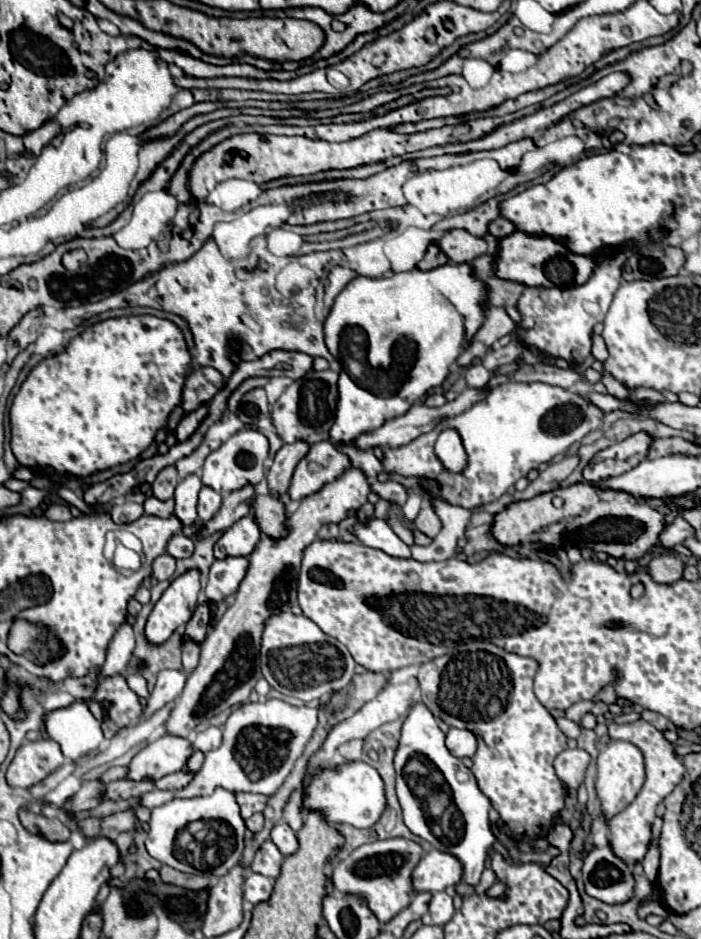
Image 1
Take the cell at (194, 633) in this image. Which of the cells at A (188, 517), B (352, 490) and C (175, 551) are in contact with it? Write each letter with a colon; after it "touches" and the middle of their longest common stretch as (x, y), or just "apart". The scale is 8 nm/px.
A: apart
B: touches (206, 635)
C: apart

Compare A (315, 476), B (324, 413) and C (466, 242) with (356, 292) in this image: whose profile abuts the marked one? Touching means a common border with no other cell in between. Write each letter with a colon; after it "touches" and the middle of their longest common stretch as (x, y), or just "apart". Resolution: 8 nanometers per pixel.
A: touches (332, 444)
B: touches (335, 405)
C: touches (458, 263)

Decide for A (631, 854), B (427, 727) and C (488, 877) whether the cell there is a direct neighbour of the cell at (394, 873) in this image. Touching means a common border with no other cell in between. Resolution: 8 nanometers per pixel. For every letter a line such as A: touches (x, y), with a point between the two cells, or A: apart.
A: apart
B: touches (418, 840)
C: apart

